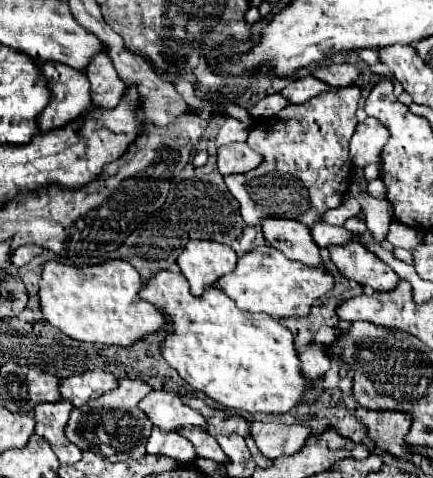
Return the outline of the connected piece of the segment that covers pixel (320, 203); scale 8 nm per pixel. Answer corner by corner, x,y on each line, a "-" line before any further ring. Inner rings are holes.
357,84
341,86
337,92
317,94
299,106
289,104
277,116
261,118
249,128
247,144
257,154
263,156
263,162
249,172
225,176
225,184
227,184
229,192
233,194
233,198
239,202
241,216
249,226
259,226
261,220
273,216
273,218
297,220
311,228
315,222
321,220
321,214
325,210
341,206
341,202
349,190
351,174
353,174
353,162
349,160
347,146
349,146
349,140
357,126
355,110
361,100
361,94
363,94
363,90

